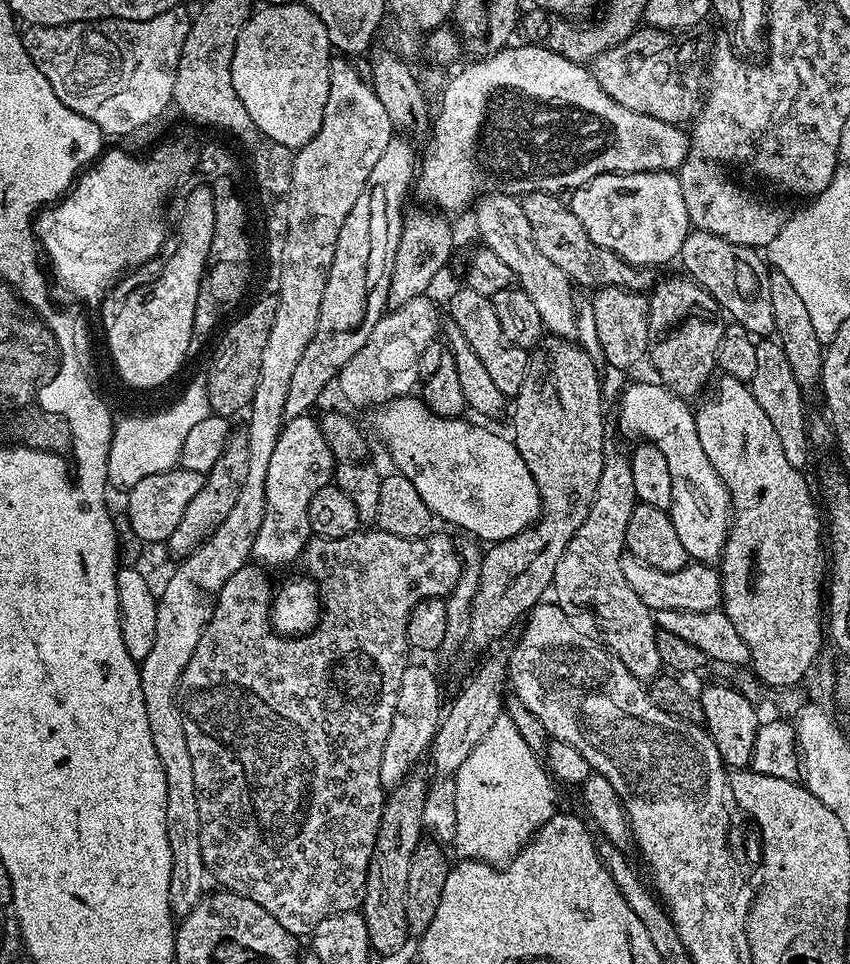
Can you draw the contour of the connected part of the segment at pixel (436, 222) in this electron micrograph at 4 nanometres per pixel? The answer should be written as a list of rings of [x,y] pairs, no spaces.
[[[409,207],[404,213],[402,236],[391,271],[390,290],[387,291],[387,309],[404,306],[418,296],[425,295],[436,276],[449,262],[454,246],[454,234],[447,220],[433,209]]]

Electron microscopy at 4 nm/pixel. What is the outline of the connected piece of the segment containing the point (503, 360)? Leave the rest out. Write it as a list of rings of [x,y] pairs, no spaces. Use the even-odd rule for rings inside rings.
[[[461,286],[452,296],[448,304],[448,312],[451,323],[462,330],[462,338],[470,342],[470,350],[478,354],[482,366],[486,366],[490,374],[490,382],[502,390],[506,398],[515,398],[518,390],[522,390],[522,378],[526,378],[528,369],[529,349],[519,348],[517,344],[510,343],[502,334],[502,326],[498,323],[498,314],[494,314],[492,297],[486,294],[478,294],[478,290],[467,286]]]

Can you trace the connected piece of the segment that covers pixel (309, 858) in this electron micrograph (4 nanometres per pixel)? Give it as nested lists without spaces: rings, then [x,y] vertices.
[[[357,530],[354,534],[343,536],[342,538],[334,538],[333,540],[309,539],[302,553],[302,561],[304,560],[305,570],[309,572],[305,573],[311,577],[318,589],[322,611],[319,620],[316,621],[315,628],[302,636],[281,636],[279,632],[273,629],[270,619],[270,609],[274,588],[273,585],[268,585],[267,578],[259,572],[261,569],[256,566],[245,566],[242,570],[238,570],[238,574],[234,574],[234,578],[230,578],[230,582],[226,582],[226,586],[222,586],[222,590],[216,595],[216,607],[213,608],[212,616],[209,618],[206,627],[204,627],[202,638],[198,642],[198,646],[190,658],[190,662],[182,674],[178,689],[178,707],[182,714],[182,730],[186,730],[186,746],[190,746],[190,762],[194,762],[194,790],[198,798],[202,862],[205,868],[208,869],[211,879],[213,881],[217,880],[220,883],[217,885],[221,889],[237,892],[246,898],[250,898],[250,902],[256,902],[258,906],[262,906],[262,910],[266,910],[266,914],[273,916],[287,932],[292,933],[297,938],[303,938],[304,935],[304,937],[307,937],[309,934],[315,932],[318,922],[322,922],[334,914],[357,911],[363,905],[364,895],[366,894],[366,874],[370,866],[370,858],[374,854],[374,842],[378,838],[378,822],[382,818],[382,810],[384,809],[384,801],[386,799],[386,789],[380,781],[380,775],[382,774],[382,750],[386,746],[386,734],[390,734],[390,722],[394,714],[394,706],[398,706],[398,685],[402,683],[402,670],[406,667],[406,660],[403,660],[403,656],[406,654],[409,655],[410,652],[408,639],[406,638],[406,626],[410,618],[410,610],[415,604],[431,596],[448,597],[458,582],[462,567],[458,544],[455,544],[450,537],[443,536],[440,532],[433,531],[429,535],[419,536],[418,538],[398,538],[398,534],[386,534],[379,530],[371,530],[372,532],[364,531]]]

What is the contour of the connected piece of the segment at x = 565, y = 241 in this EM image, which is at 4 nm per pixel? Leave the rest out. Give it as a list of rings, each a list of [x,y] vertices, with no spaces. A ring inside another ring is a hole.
[[[529,192],[522,203],[526,210],[526,219],[530,222],[530,230],[534,230],[534,242],[558,270],[568,275],[573,285],[589,290],[598,288],[629,288],[631,292],[647,293],[653,287],[654,274],[652,268],[637,268],[627,264],[621,256],[598,246],[586,234],[582,222],[572,212],[567,203],[560,201],[559,195],[551,192]]]

